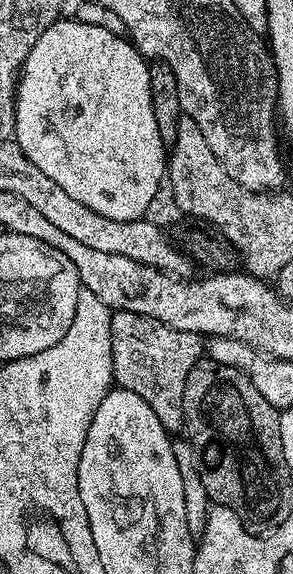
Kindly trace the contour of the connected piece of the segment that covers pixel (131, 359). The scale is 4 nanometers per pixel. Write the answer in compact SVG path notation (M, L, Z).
M113 311L111 333L114 384L131 393L139 393L139 397L151 405L165 431L184 432L183 389L187 385L187 373L191 373L193 366L203 358L202 336L195 332L181 332L130 311Z

